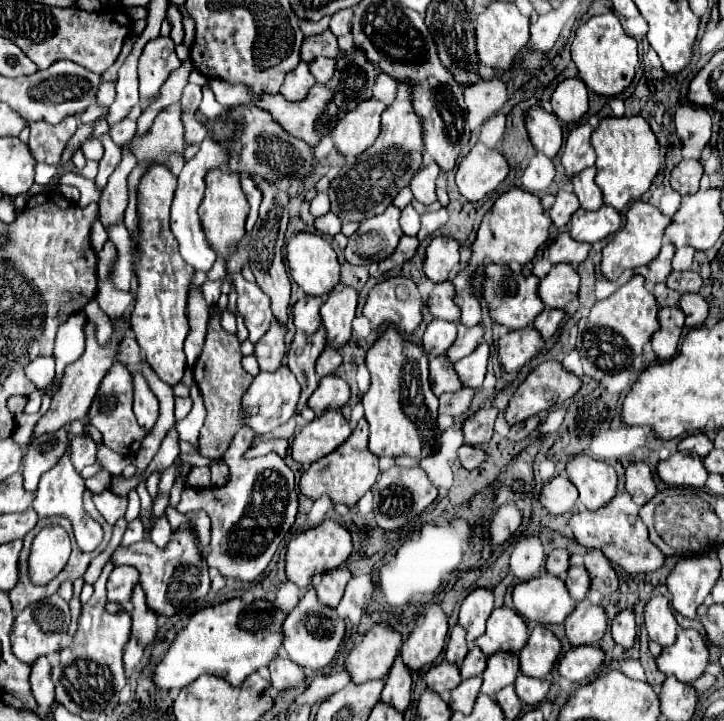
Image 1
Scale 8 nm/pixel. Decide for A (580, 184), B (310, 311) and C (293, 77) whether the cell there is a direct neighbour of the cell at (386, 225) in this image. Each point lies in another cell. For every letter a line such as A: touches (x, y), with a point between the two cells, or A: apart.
A: apart
B: apart
C: apart

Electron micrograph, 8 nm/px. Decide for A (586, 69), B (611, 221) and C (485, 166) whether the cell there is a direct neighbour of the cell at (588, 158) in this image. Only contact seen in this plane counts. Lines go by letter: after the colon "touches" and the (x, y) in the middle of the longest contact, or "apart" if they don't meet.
A: apart
B: apart
C: apart

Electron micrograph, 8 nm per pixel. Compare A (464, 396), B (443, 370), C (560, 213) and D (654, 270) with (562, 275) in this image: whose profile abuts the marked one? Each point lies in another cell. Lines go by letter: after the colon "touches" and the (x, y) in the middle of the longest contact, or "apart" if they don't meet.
A: apart
B: apart
C: apart
D: apart

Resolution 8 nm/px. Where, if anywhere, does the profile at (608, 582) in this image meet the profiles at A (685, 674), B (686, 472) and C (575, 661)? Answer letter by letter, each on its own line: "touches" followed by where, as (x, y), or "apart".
A: apart
B: apart
C: apart

